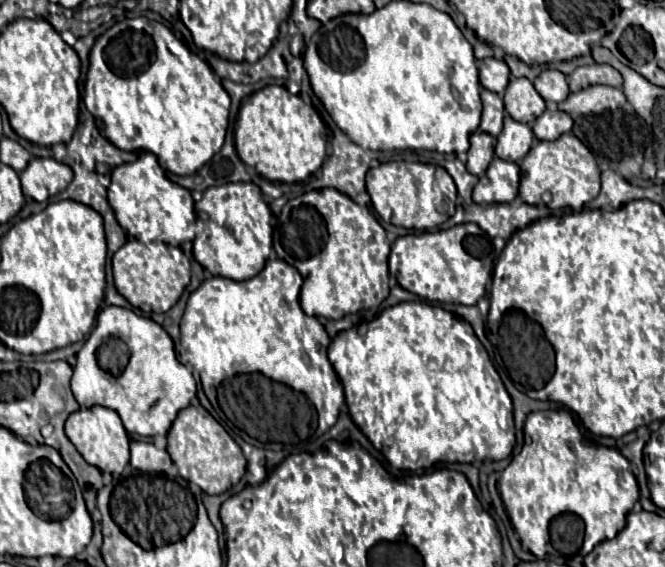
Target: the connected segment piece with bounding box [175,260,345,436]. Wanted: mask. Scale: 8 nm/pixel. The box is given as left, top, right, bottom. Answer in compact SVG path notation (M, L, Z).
M267 260L265 268L257 276L243 282L235 282L221 276L205 280L187 300L187 308L181 320L181 342L175 347L175 352L179 362L187 370L191 370L195 381L199 377L207 398L213 404L213 390L223 382L223 378L243 372L261 372L275 382L287 384L293 390L301 390L303 394L307 394L318 412L325 410L319 414L319 430L315 433L320 436L321 432L326 431L323 429L329 429L337 422L340 408L345 405L345 397L343 386L327 357L331 338L315 316L307 316L303 312L299 304L301 286L303 278L297 268L289 266L283 260Z

